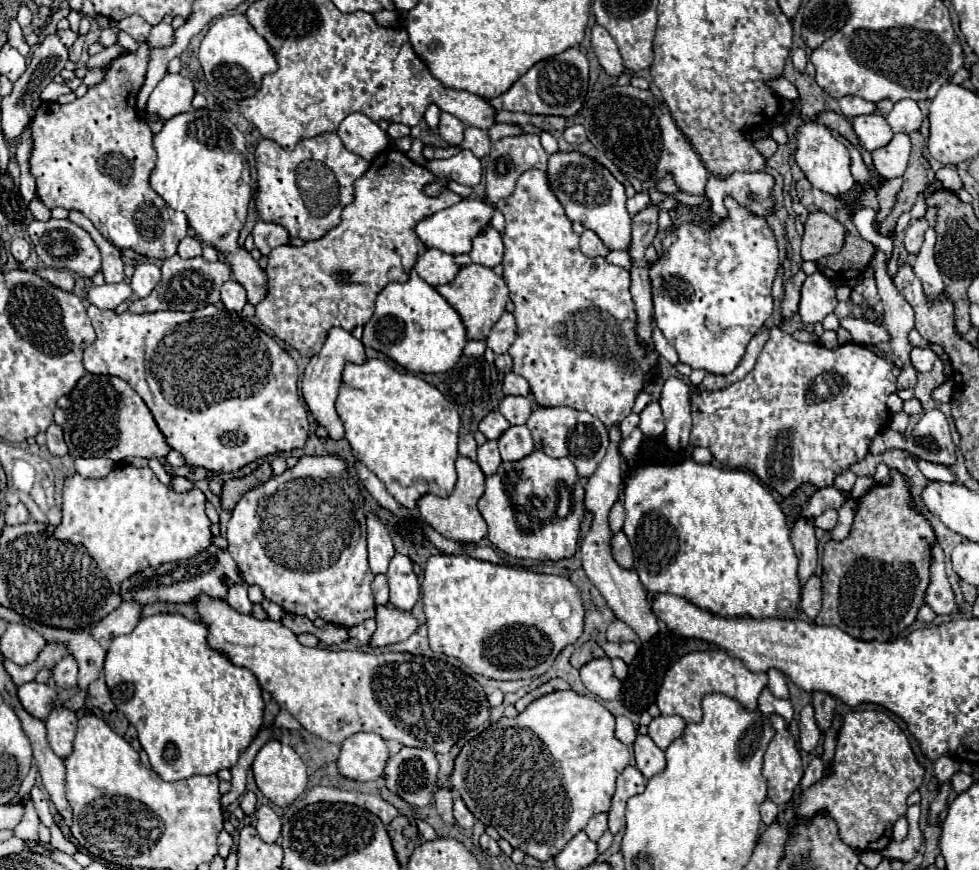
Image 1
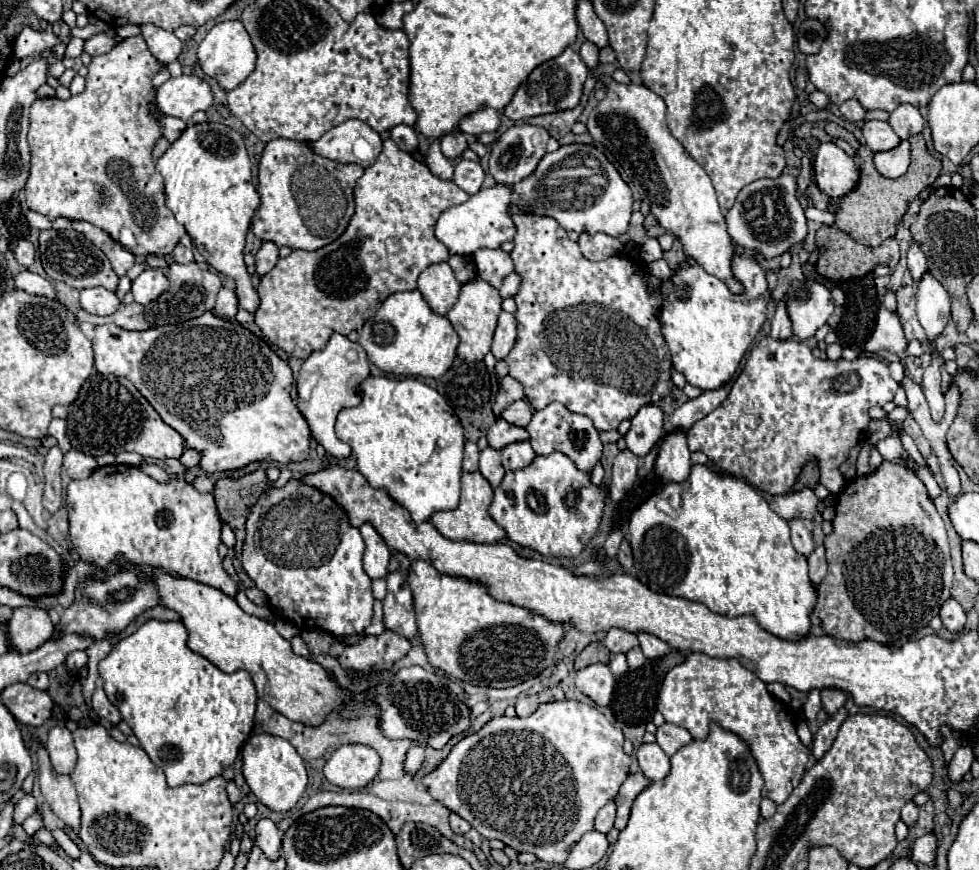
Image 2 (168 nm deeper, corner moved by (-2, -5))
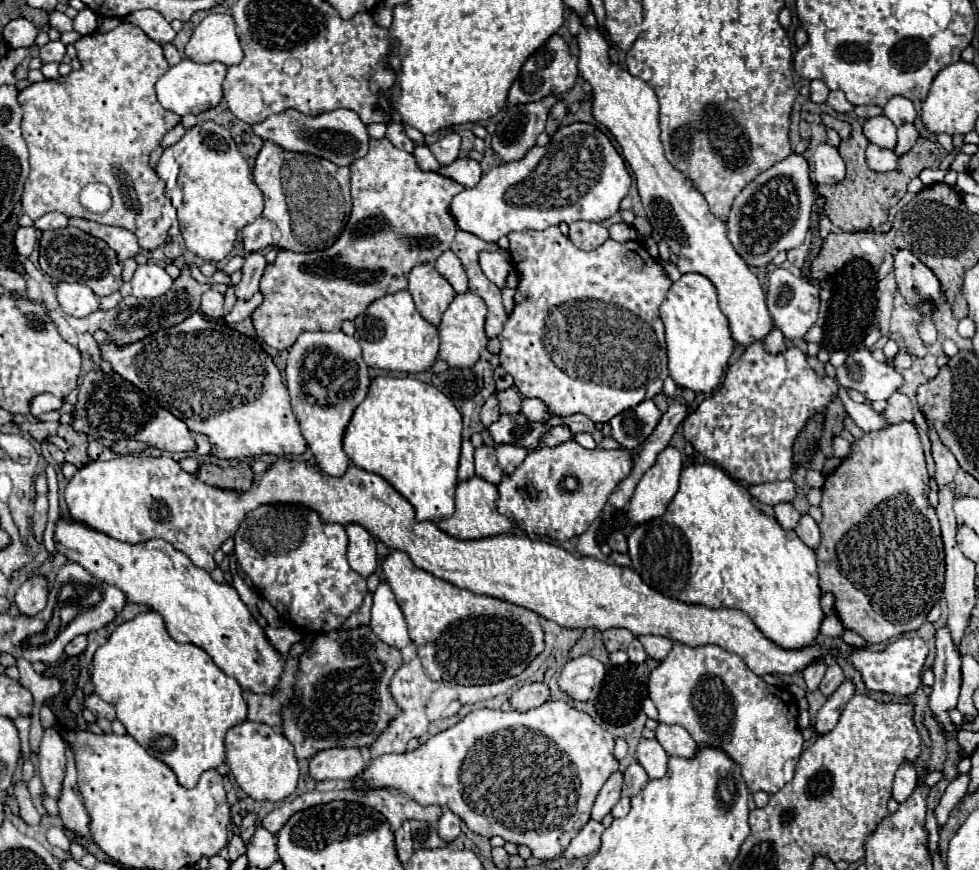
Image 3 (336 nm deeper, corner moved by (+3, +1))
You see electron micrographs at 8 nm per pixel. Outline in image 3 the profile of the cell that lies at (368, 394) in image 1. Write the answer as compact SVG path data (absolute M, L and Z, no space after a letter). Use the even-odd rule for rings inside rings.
M376 377L344 435L350 461L384 477L416 509L416 521L438 523L454 513L462 415L452 399L412 377Z

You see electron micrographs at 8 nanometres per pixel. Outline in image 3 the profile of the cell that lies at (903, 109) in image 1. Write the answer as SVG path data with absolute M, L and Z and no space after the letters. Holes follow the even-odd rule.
M892 97L886 107L884 107L884 115L896 125L904 125L904 123L914 123L916 119L916 109L914 103L906 97Z

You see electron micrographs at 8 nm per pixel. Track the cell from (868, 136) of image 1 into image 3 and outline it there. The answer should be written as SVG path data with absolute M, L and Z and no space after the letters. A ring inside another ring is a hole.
M884 115L868 119L864 123L864 135L868 137L870 143L874 143L878 147L886 147L886 149L894 149L896 147L896 127Z

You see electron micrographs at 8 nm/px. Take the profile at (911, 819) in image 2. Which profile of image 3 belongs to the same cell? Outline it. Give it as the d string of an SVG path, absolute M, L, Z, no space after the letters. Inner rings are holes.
M902 763L902 765L898 767L898 771L896 771L896 777L894 777L892 797L894 797L898 803L906 801L906 797L914 791L916 781L918 781L918 777L916 777L916 767L914 767L914 763Z

